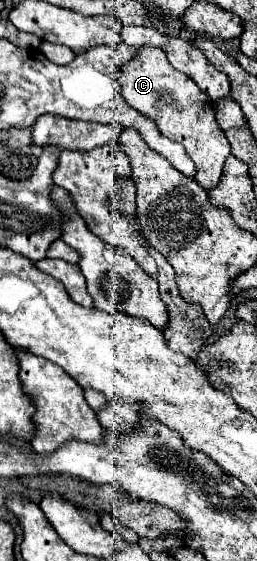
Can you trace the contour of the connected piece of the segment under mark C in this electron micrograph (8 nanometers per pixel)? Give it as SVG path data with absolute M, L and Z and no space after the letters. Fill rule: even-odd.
M159 47L137 49L137 55L121 65L119 83L123 97L131 103L131 107L135 107L141 115L147 115L167 139L185 147L197 169L195 181L207 191L213 189L221 179L221 169L227 155L231 155L231 147L223 129L215 121L215 109L209 95L203 93L191 77L171 67L165 51Z

